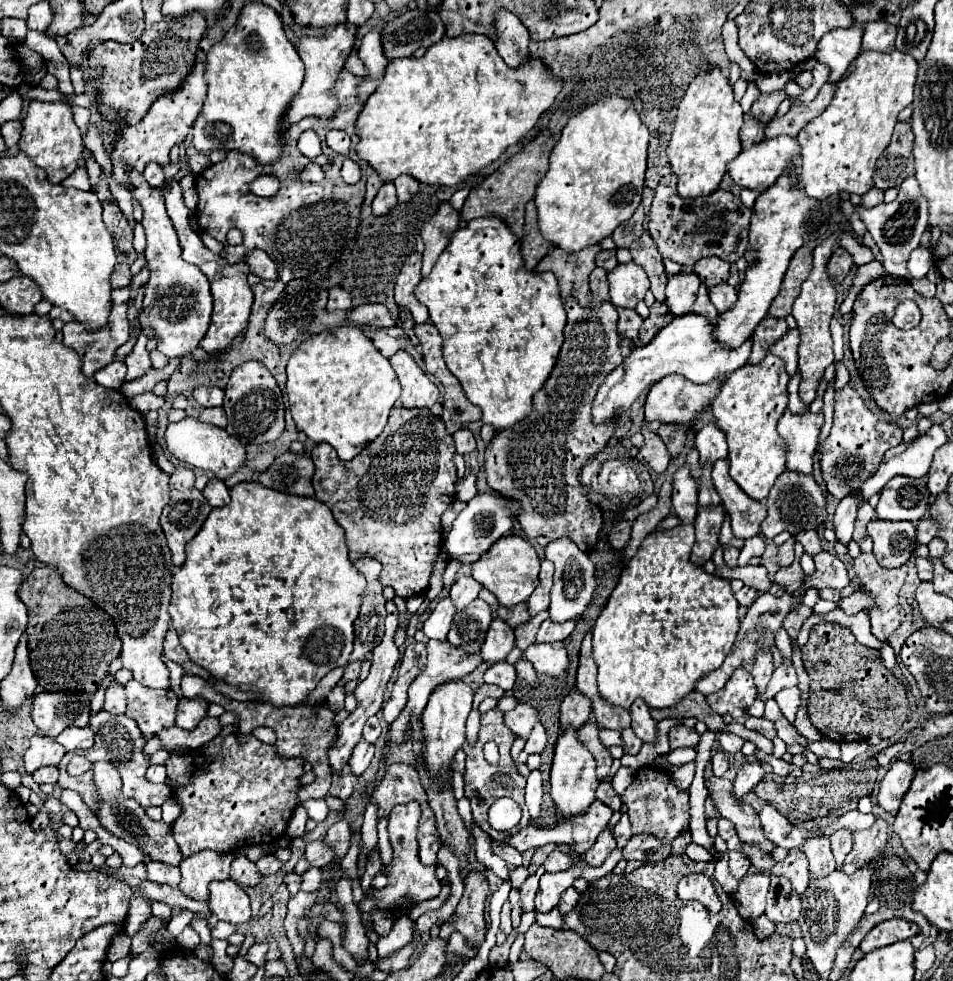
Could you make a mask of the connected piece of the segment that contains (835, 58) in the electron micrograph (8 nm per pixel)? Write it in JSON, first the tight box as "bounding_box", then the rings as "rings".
{"bounding_box":[816,23,864,83],"rings":[[[854,23],[848,29],[834,29],[820,39],[816,59],[830,69],[830,83],[836,83],[844,75],[848,65],[858,57],[862,31],[864,27],[860,23]]]}

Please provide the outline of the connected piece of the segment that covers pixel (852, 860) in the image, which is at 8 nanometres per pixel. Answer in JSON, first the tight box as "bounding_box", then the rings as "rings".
{"bounding_box":[842,819,888,875],"rings":[[[878,819],[870,829],[866,831],[856,831],[854,833],[854,845],[852,845],[852,851],[848,853],[844,865],[842,865],[842,871],[852,875],[854,871],[858,871],[866,861],[872,861],[876,859],[886,843],[888,843],[888,825],[886,821]]]}

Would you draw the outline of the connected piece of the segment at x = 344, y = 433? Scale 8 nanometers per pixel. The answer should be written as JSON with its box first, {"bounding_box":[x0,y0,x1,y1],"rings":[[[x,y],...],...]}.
{"bounding_box":[286,325,400,461],"rings":[[[342,325],[332,331],[322,331],[302,341],[290,355],[286,371],[286,391],[290,397],[292,419],[296,421],[298,431],[306,433],[314,443],[330,443],[342,461],[354,459],[382,433],[388,413],[400,397],[400,383],[390,361],[372,345],[362,329],[354,325]]]}

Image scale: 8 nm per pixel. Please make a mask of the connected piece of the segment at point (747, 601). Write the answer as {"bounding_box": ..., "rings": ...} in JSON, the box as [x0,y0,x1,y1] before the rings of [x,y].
{"bounding_box":[736,587,756,607],"rings":[[[742,587],[738,593],[736,593],[736,599],[738,599],[738,603],[740,605],[744,605],[744,607],[750,607],[752,603],[754,603],[754,599],[756,599],[756,589],[752,589],[752,587]]]}

